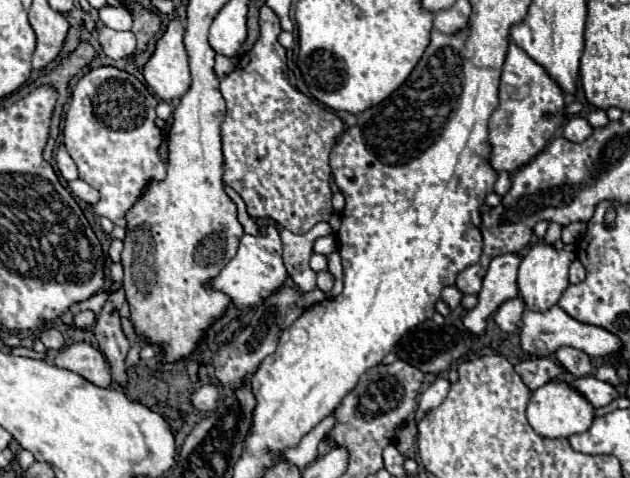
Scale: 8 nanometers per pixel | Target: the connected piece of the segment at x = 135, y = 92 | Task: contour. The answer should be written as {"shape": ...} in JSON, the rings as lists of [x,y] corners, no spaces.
{"shape":[[[97,67],[85,73],[79,83],[73,89],[71,103],[65,115],[65,129],[63,129],[63,143],[73,157],[79,179],[89,183],[93,189],[99,191],[99,201],[91,205],[93,213],[99,217],[111,219],[115,225],[125,227],[125,213],[133,207],[133,203],[143,193],[145,185],[151,179],[163,179],[165,177],[165,165],[159,159],[159,145],[161,145],[161,131],[155,127],[155,107],[157,97],[135,77],[127,71],[121,71],[117,67]]]}

